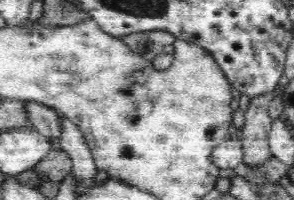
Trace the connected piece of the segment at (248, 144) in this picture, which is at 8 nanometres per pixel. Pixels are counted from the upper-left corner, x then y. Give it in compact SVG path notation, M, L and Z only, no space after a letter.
M265 94L255 98L245 111L244 124L239 130L243 148L243 163L249 166L261 165L273 156L269 145L272 119L269 116L269 103L273 95Z

